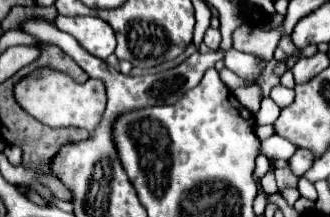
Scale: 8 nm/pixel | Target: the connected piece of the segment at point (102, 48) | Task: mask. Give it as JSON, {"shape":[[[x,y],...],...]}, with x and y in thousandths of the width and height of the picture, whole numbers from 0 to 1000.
{"shape":[[[173,74],[167,120],[191,147],[209,147],[233,175],[233,194],[276,240],[282,258],[324,276],[324,258],[348,230],[348,147],[342,129],[288,74]]]}

